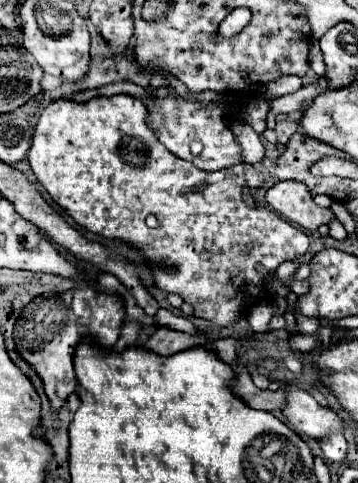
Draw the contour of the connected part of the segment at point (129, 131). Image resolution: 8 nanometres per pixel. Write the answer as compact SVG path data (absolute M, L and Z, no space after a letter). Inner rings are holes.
M115 95L115 97L93 97L91 101L87 103L75 103L71 99L57 99L57 101L51 101L39 121L37 121L37 127L35 127L35 135L33 135L33 145L29 149L29 163L31 163L31 169L33 173L37 175L37 181L49 191L49 195L85 229L93 231L93 233L101 233L105 237L117 237L117 239L123 239L123 241L129 241L131 245L135 247L141 247L141 251L145 253L145 259L151 261L153 265L153 277L155 277L155 283L157 287L161 287L163 291L167 293L177 293L183 297L183 301L191 303L195 307L195 315L197 317L205 317L209 319L211 323L215 325L229 325L233 323L239 315L243 315L243 307L249 307L253 303L257 303L259 299L265 297L263 293L263 281L265 281L265 275L259 273L255 269L257 263L263 263L267 273L273 273L283 261L289 261L289 259L295 259L295 257L301 257L307 247L309 247L309 237L293 227L291 223L283 221L279 215L275 215L273 211L267 211L263 205L259 205L257 209L251 209L245 205L243 201L243 193L241 189L245 185L249 185L253 189L253 195L257 191L257 187L261 187L263 183L263 175L253 167L253 165L247 165L247 163L239 163L235 167L229 167L229 169L221 169L221 171L203 171L203 169L197 169L193 163L189 161L183 161L181 157L173 155L171 151L167 151L161 141L157 139L157 135L153 133L153 129L149 127L147 123L147 117L149 117L149 111L147 107L135 99L135 97L129 97L129 95ZM149 213L155 213L157 219L161 221L161 227L159 229L149 229L147 223L145 223L145 217Z

